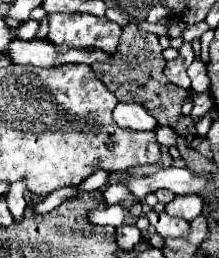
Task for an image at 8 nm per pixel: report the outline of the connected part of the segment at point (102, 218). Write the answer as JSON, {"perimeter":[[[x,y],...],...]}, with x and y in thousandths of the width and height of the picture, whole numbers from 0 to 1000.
{"perimeter":[[[534,787],[534,795],[498,795],[479,810],[443,810],[443,818],[416,818],[406,841],[434,872],[507,872],[507,880],[553,880],[571,872],[571,849],[580,849],[589,818]]]}

